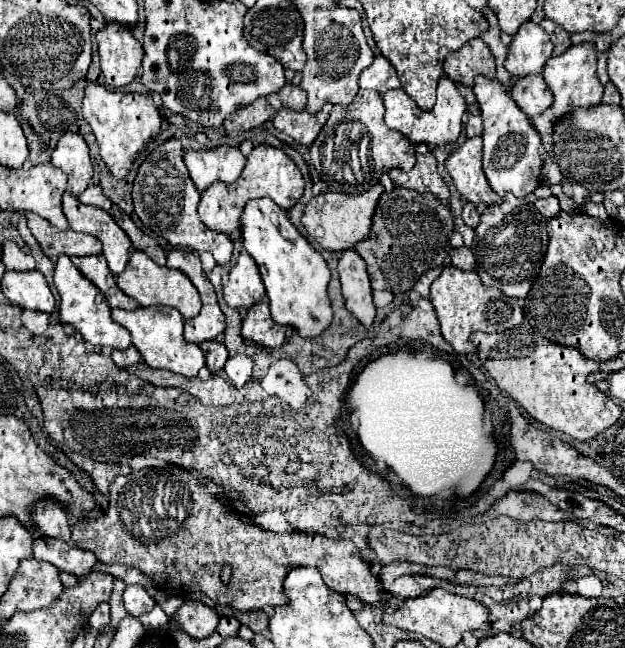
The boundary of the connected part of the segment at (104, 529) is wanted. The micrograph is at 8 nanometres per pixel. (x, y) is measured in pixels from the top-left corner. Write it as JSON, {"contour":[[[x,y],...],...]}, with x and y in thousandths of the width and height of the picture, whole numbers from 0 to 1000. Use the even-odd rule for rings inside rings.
{"contour":[[[230,722],[214,725],[205,735],[192,731],[176,747],[173,784],[154,802],[134,802],[115,812],[115,833],[125,846],[150,852],[160,867],[170,870],[198,870],[221,877],[227,886],[243,892],[256,910],[314,910],[326,914],[352,935],[368,935],[384,944],[416,941],[422,935],[451,935],[458,932],[451,920],[451,889],[461,873],[502,873],[512,880],[518,898],[544,917],[566,917],[579,929],[608,935],[608,898],[592,883],[592,870],[576,861],[576,852],[560,833],[522,830],[512,824],[496,824],[496,830],[483,830],[483,824],[442,824],[419,818],[400,799],[384,796],[384,790],[368,778],[358,753],[342,747],[339,741],[326,741],[317,728],[298,722]],[[368,873],[371,889],[368,898],[355,898],[355,880]]]}

